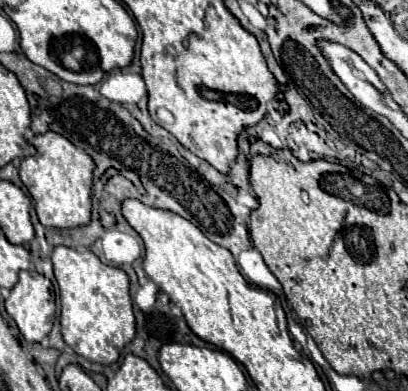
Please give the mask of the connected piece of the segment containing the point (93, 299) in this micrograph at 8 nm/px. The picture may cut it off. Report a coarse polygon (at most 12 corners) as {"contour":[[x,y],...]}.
{"contour":[[53,251],[65,343],[109,365],[135,337],[129,277]]}

